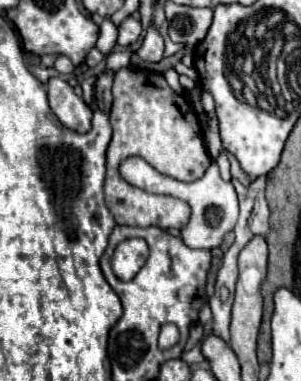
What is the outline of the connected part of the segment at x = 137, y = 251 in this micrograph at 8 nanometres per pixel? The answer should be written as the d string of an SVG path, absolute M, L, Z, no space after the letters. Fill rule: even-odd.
M131 238L131 240L123 240L115 248L111 264L113 264L113 272L119 280L131 280L147 260L148 245L135 244L137 244L137 240Z

